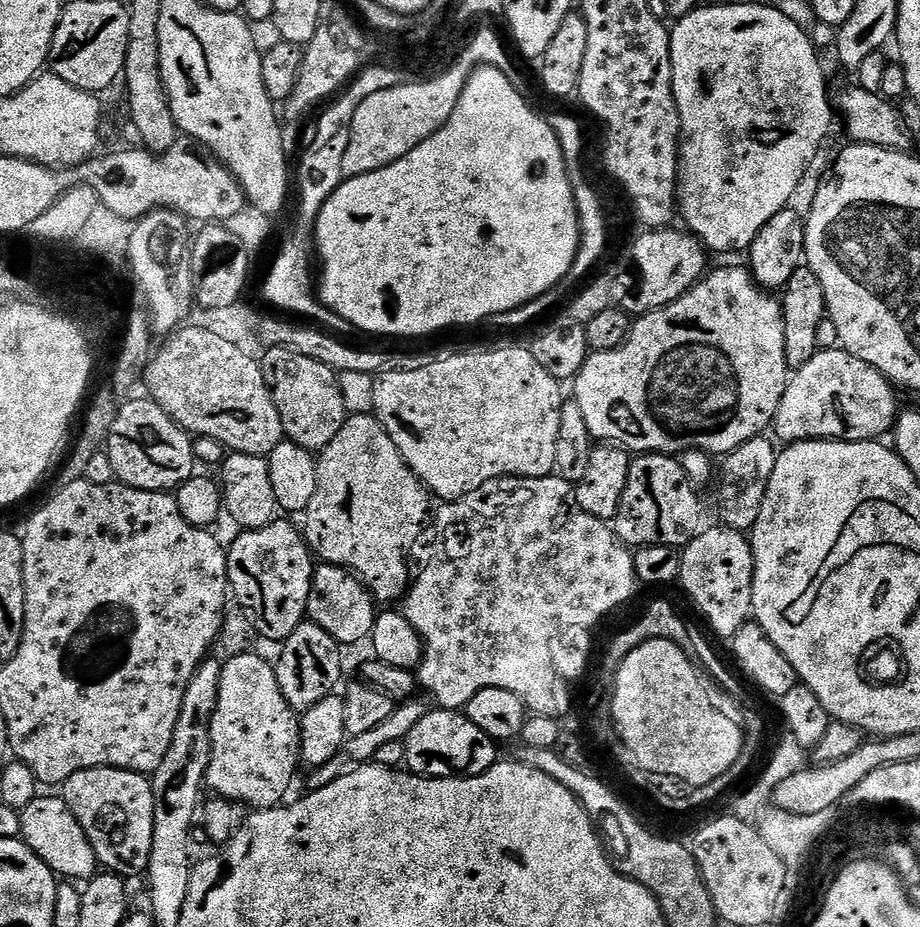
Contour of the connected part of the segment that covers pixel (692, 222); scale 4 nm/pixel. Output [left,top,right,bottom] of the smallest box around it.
[670,4,834,254]

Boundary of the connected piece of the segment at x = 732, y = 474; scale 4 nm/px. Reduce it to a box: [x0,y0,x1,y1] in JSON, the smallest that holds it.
[718,434,778,533]

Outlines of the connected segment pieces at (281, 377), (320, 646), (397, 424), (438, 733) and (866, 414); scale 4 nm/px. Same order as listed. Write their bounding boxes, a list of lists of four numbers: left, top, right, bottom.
[[262,346,350,452],[275,622,344,714],[372,348,566,502],[404,710,498,778],[775,348,898,445]]

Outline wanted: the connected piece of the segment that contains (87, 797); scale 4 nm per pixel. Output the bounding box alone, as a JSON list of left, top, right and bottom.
[62,768,154,874]

